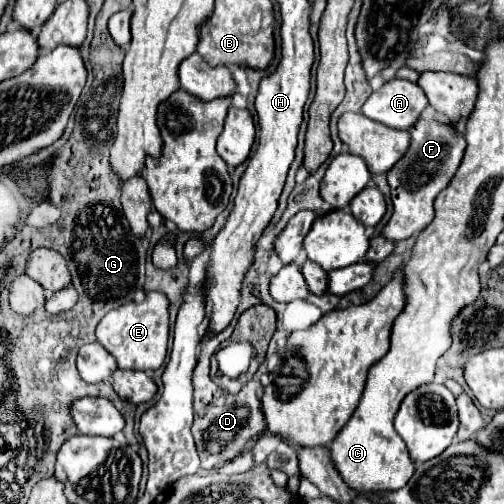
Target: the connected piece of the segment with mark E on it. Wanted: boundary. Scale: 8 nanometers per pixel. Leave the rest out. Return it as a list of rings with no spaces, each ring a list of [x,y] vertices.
[[[149,292],[141,304],[123,304],[97,324],[97,342],[115,356],[119,368],[125,370],[157,370],[163,366],[169,344],[169,300],[161,292]]]

